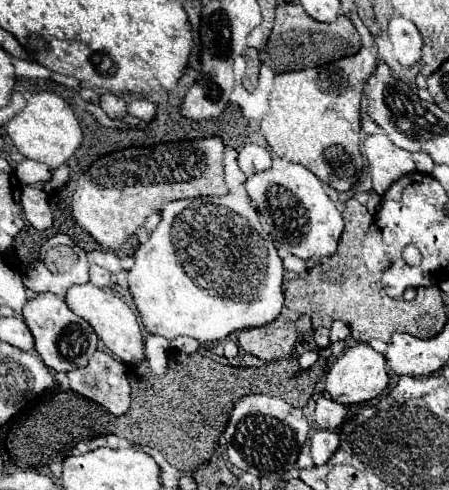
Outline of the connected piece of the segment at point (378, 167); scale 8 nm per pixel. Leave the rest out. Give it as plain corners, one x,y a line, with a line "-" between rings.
383,132
365,138
363,154
371,168
373,190
381,196
383,190
391,186
391,182
397,182
399,178
403,178
403,174
415,172
415,162
411,158
411,152
393,146

